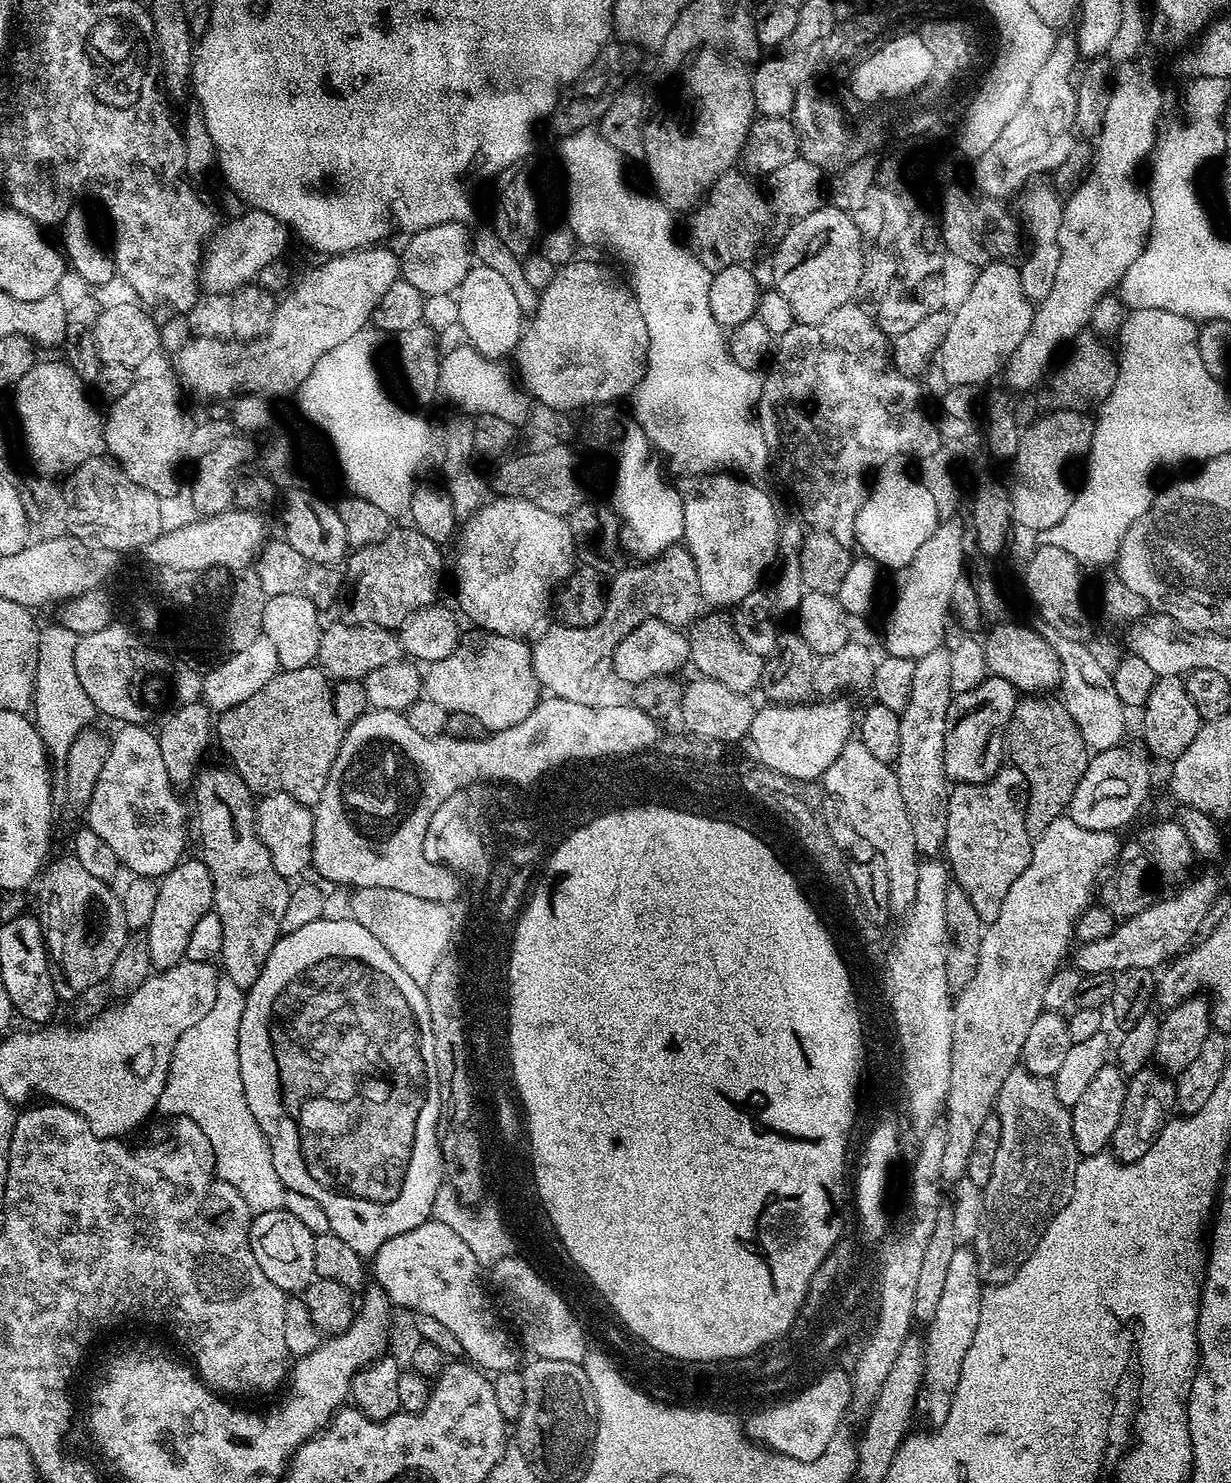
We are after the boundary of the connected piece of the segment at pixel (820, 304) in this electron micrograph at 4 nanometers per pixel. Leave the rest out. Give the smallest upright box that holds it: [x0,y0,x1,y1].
[771,206,864,324]

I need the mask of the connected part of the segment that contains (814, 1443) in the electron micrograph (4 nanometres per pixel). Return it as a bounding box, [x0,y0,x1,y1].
[752,1375,851,1462]

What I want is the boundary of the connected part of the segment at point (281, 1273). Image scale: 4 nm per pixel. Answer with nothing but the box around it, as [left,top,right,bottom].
[248,1207,316,1294]

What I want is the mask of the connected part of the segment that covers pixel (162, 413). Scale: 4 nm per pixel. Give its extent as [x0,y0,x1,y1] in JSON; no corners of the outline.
[103,375,194,498]

